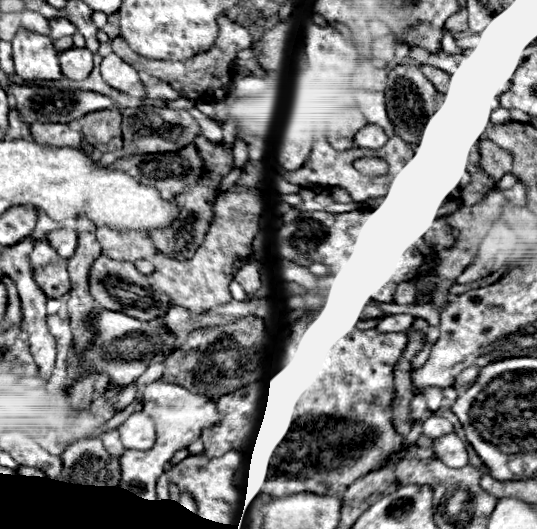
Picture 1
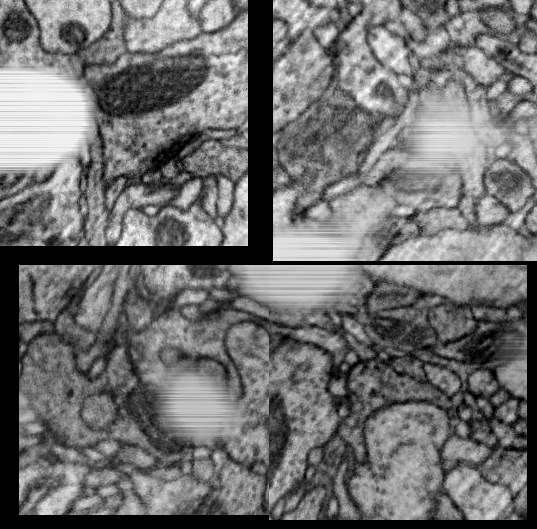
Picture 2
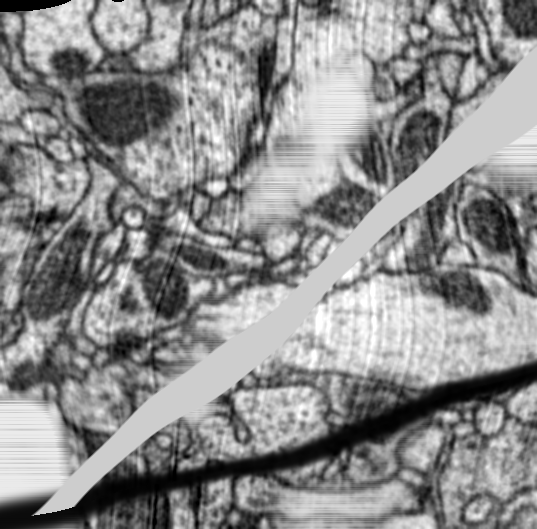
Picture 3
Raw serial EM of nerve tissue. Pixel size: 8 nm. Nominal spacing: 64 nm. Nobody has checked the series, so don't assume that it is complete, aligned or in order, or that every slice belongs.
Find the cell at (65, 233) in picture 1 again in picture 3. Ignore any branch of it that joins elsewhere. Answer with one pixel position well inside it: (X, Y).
(459, 252)

